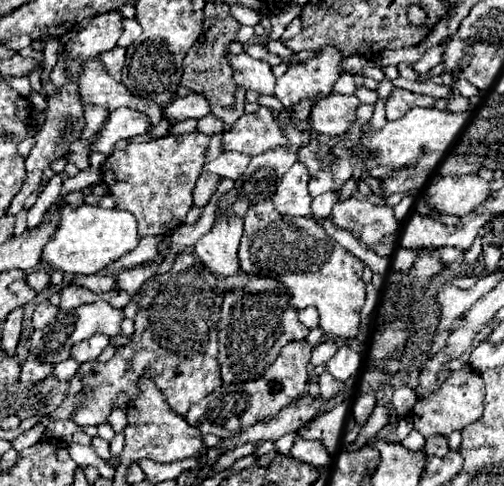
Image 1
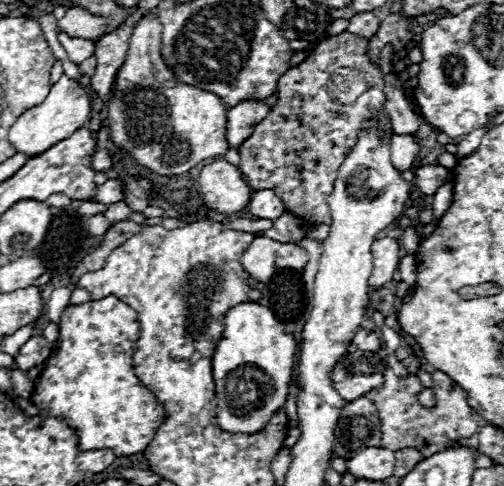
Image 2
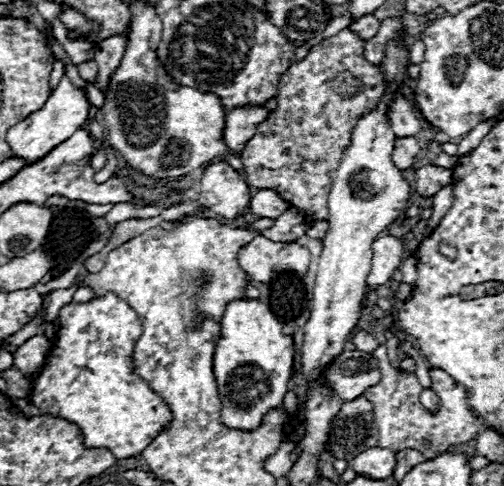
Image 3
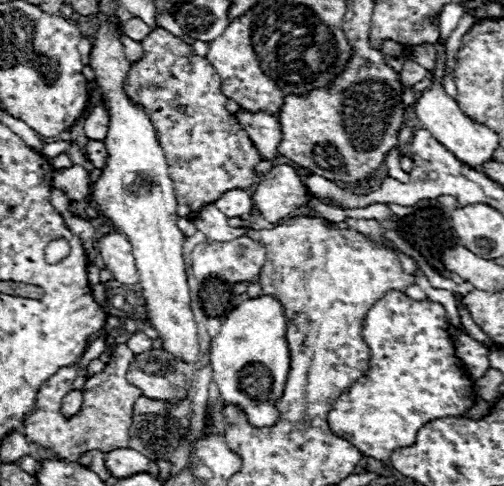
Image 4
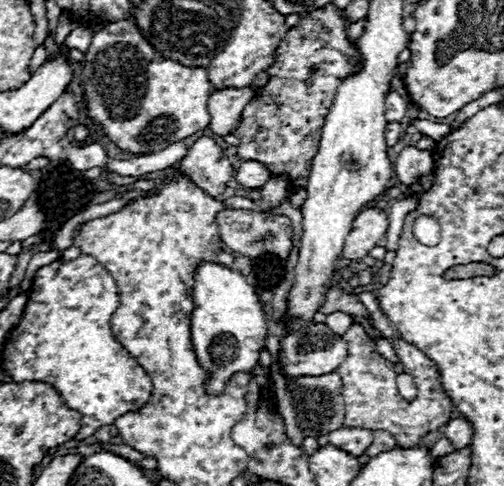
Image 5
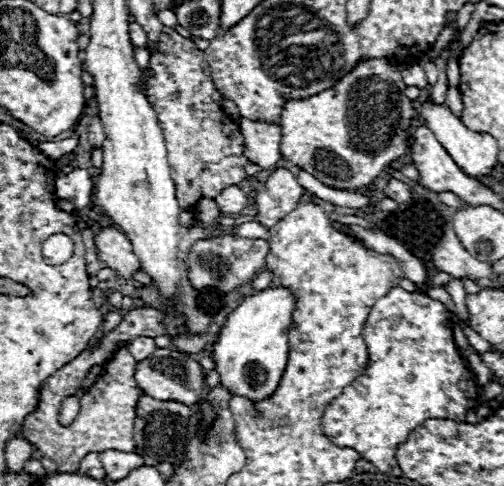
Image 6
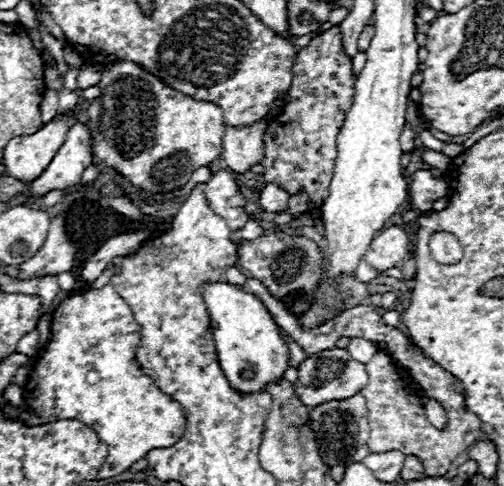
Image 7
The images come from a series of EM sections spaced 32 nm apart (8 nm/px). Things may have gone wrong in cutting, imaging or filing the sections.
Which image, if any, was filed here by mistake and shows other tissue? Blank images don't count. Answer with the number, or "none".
1

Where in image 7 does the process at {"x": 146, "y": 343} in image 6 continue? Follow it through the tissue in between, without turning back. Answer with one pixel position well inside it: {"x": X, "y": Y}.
{"x": 362, "y": 350}

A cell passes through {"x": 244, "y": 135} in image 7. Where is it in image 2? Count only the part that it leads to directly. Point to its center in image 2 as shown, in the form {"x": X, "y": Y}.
{"x": 241, "y": 122}

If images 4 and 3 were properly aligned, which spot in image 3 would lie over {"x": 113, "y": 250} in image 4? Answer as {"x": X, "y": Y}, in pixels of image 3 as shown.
{"x": 390, "y": 250}

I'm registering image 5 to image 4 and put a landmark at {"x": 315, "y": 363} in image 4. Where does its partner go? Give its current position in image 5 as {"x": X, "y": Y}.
{"x": 164, "y": 332}

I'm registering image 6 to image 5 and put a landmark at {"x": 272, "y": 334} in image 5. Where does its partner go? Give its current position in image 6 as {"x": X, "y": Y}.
{"x": 207, "y": 360}

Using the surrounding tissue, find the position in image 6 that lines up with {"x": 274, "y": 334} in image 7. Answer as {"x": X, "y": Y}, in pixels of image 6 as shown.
{"x": 229, "y": 334}

